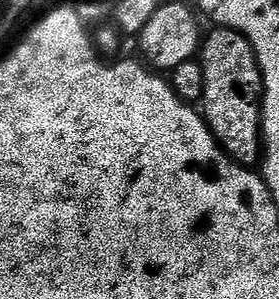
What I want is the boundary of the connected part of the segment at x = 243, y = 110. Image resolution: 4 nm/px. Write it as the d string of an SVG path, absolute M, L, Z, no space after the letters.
M215 27L212 32L201 43L201 62L205 73L201 114L219 146L232 160L242 163L244 167L254 168L261 159L263 75L259 72L253 45L249 45L241 32L227 27Z

